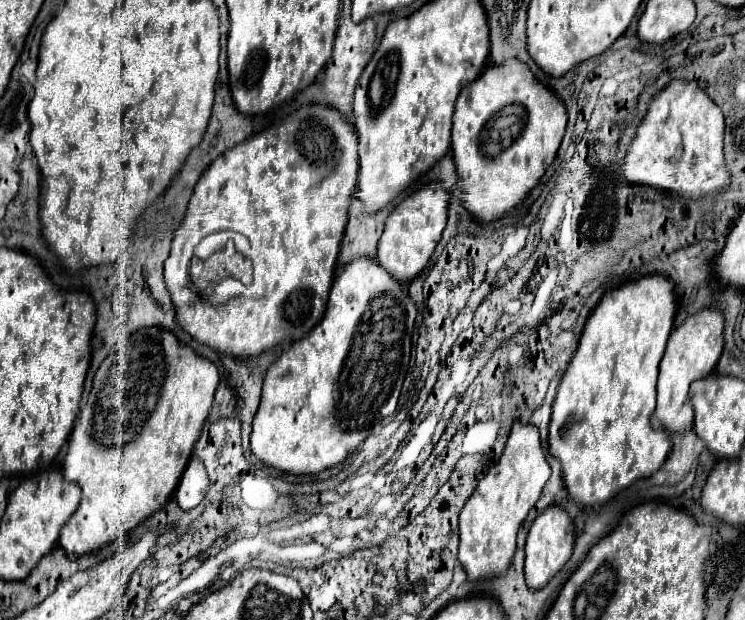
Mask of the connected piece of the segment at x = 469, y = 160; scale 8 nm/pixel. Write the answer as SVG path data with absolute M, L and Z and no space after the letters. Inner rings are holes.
M509 58L501 66L489 66L477 80L467 84L455 104L451 150L459 176L459 198L469 210L469 214L473 214L477 220L491 222L513 210L519 202L523 202L527 192L533 190L547 166L553 162L561 146L565 126L567 110L561 98L553 90L545 88L531 74L529 66L519 62L517 58Z

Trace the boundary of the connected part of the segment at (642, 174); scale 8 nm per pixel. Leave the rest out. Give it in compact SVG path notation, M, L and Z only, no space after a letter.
M673 80L651 98L645 118L627 148L621 174L627 184L671 190L687 198L713 198L729 186L723 162L723 114L697 82Z

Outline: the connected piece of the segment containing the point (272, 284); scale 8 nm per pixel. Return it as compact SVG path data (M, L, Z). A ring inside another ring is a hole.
M327 104L301 106L281 124L261 130L221 154L197 182L185 218L171 242L171 254L165 260L165 284L173 298L179 326L201 344L241 358L253 358L283 340L293 342L307 336L325 312L357 172L359 158L355 128L341 112ZM221 230L239 232L251 242L249 255L253 260L253 282L245 285L232 278L222 279L215 284L209 297L215 312L201 312L201 308L193 308L199 294L189 286L189 260L193 258L195 246L205 236Z

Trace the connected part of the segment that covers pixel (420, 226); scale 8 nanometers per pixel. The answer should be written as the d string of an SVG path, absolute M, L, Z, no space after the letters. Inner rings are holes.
M433 182L395 206L395 210L389 214L385 222L385 230L377 250L379 264L391 276L407 282L413 280L427 266L437 242L441 240L441 232L447 224L447 204L449 204L449 192L441 184Z

